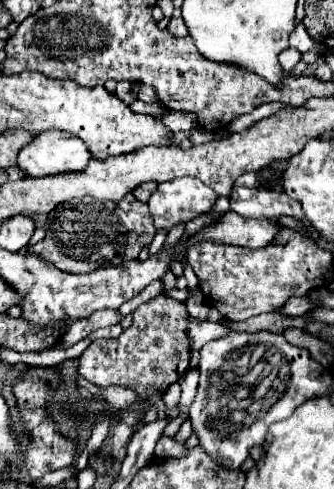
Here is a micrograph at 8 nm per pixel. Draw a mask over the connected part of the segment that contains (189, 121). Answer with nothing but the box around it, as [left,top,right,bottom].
[163,111,197,131]

